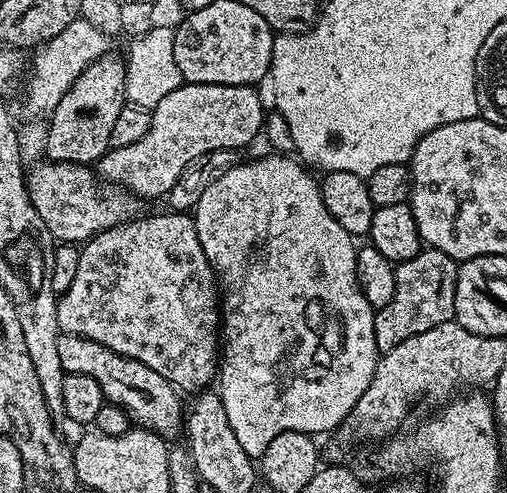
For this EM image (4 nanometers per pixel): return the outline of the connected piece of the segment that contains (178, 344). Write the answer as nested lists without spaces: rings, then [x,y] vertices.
[[[164,213],[165,215],[151,215],[133,219],[118,227],[107,229],[103,233],[94,235],[80,248],[79,269],[75,272],[75,281],[71,281],[71,289],[60,292],[57,300],[57,320],[62,332],[66,335],[87,337],[91,341],[99,341],[99,345],[107,345],[107,349],[115,349],[123,357],[131,357],[135,361],[143,361],[147,369],[155,369],[159,377],[167,377],[174,388],[182,392],[196,393],[204,391],[209,383],[219,375],[219,328],[222,326],[221,308],[219,306],[219,284],[213,267],[203,253],[203,245],[199,245],[199,233],[195,229],[195,221],[189,213]]]

